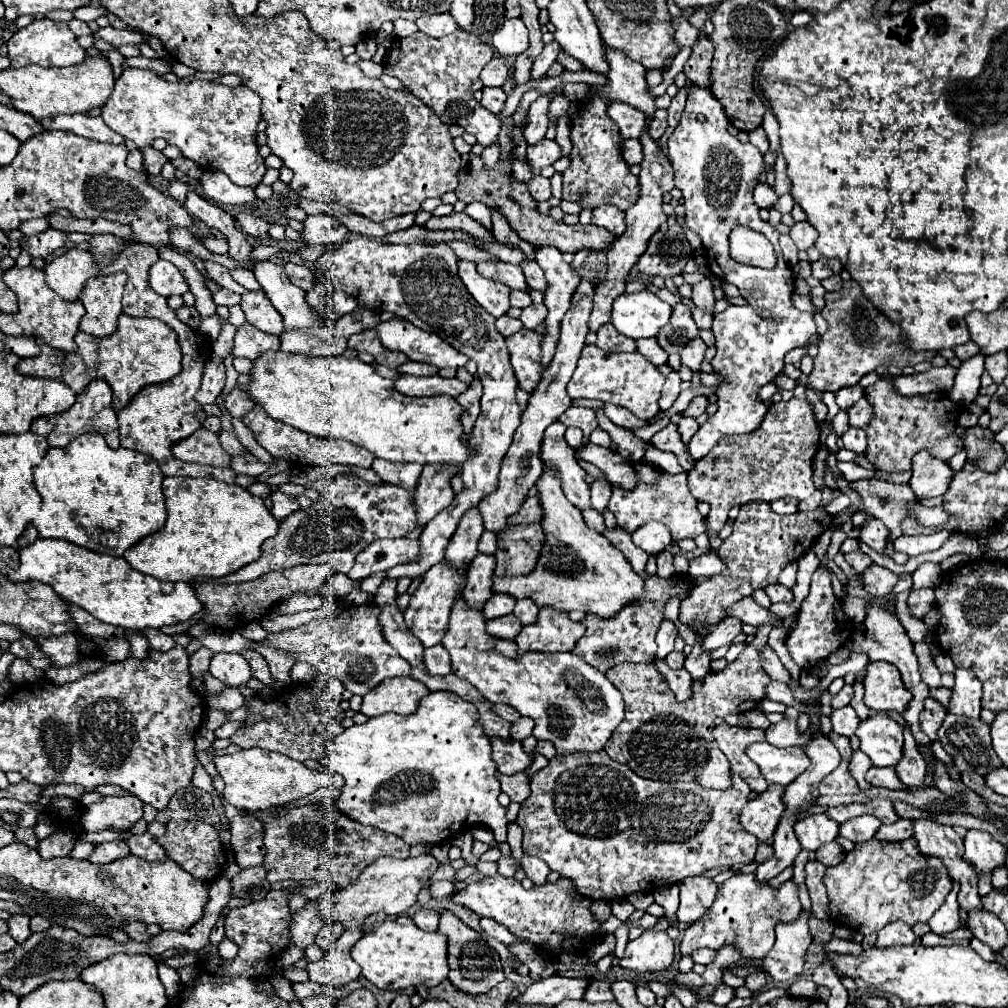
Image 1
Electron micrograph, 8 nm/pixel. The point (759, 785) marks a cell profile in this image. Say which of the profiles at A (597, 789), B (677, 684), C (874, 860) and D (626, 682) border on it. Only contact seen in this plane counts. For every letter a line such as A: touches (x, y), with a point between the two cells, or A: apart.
A: touches (743, 779)
B: apart
C: apart
D: touches (721, 751)

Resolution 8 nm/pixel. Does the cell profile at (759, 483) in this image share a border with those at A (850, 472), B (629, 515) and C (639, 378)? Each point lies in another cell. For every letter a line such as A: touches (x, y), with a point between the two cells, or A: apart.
A: apart
B: touches (689, 488)
C: apart

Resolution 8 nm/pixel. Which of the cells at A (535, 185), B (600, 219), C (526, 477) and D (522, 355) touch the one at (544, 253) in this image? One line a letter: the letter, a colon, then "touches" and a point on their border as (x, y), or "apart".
A: apart
B: apart
C: touches (560, 323)
D: touches (541, 350)

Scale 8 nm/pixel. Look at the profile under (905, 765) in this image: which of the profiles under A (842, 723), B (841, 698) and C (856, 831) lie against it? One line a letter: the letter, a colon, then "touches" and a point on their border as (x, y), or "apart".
A: apart
B: apart
C: apart

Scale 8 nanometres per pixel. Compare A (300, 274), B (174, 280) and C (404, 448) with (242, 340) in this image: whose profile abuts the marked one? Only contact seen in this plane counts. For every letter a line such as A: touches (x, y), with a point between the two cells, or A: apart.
A: apart
B: apart
C: touches (265, 352)

